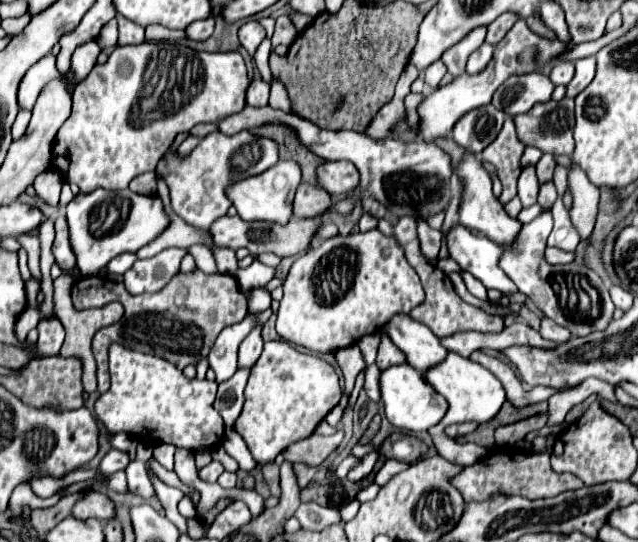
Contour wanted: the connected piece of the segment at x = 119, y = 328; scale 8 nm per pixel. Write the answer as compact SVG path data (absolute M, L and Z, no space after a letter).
M203 271L177 273L161 291L129 295L123 283L115 283L109 277L81 277L71 289L75 309L101 307L111 301L121 301L125 315L121 321L99 329L93 337L93 357L97 361L97 383L99 393L109 389L109 369L107 369L107 349L109 343L117 341L129 349L163 357L175 367L183 369L195 365L199 359L207 357L217 335L223 327L233 325L245 317L245 295L239 291L235 277L231 275L205 275Z

